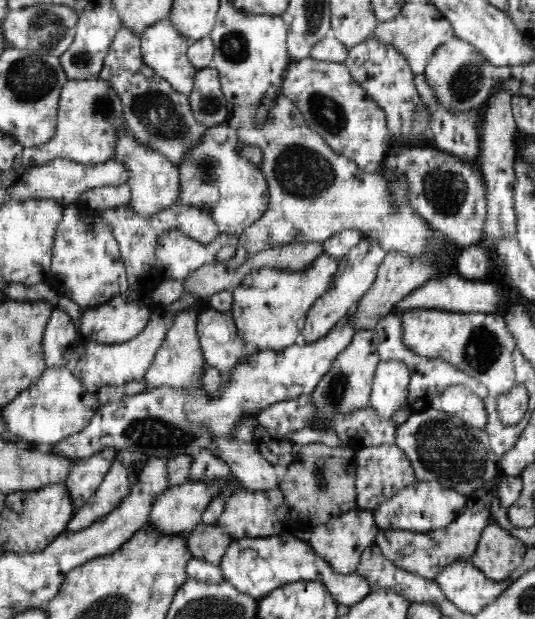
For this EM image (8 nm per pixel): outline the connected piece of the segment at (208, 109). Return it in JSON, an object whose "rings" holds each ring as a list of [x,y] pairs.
{"rings":[[[210,67],[195,74],[192,92],[187,95],[194,118],[207,128],[226,123],[227,102],[221,89],[219,72]]]}

